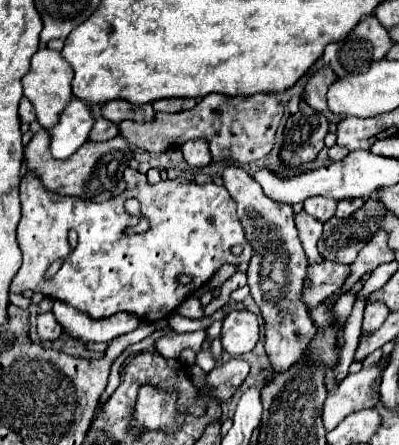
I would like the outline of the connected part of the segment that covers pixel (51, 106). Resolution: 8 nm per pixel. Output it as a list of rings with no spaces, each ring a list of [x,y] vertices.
[[[39,48],[33,54],[31,70],[23,76],[21,82],[23,82],[23,94],[25,94],[25,98],[31,100],[33,108],[37,112],[37,120],[43,128],[51,128],[51,124],[55,124],[55,120],[59,120],[59,112],[63,112],[63,108],[73,100],[71,80],[73,80],[73,70],[63,60],[61,52],[55,52],[49,48]]]

